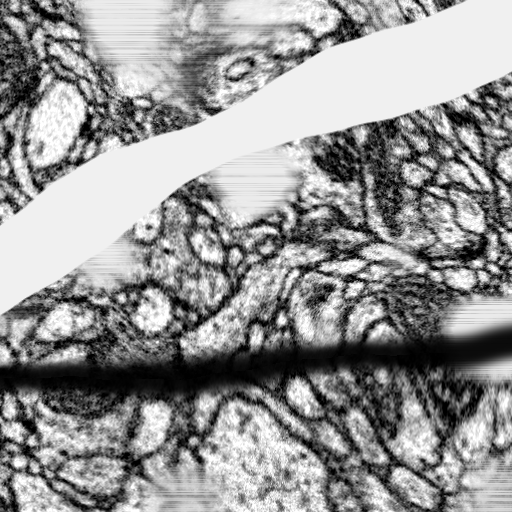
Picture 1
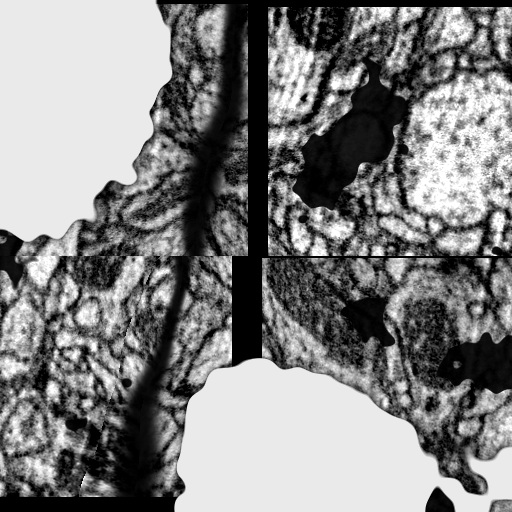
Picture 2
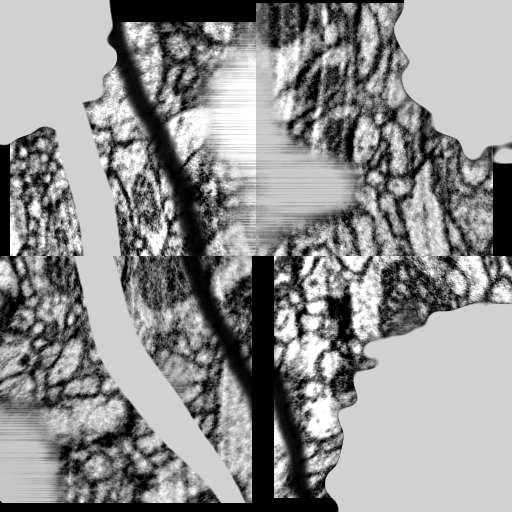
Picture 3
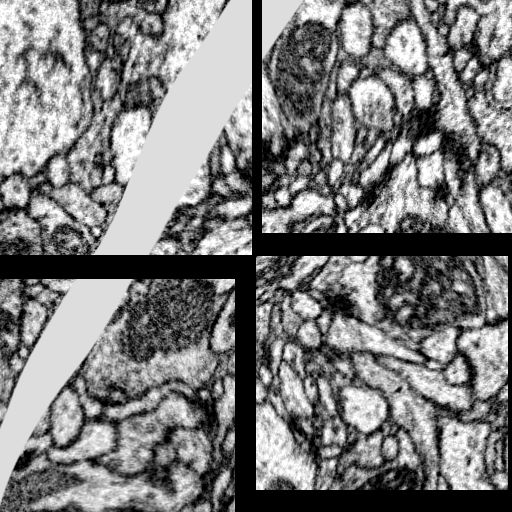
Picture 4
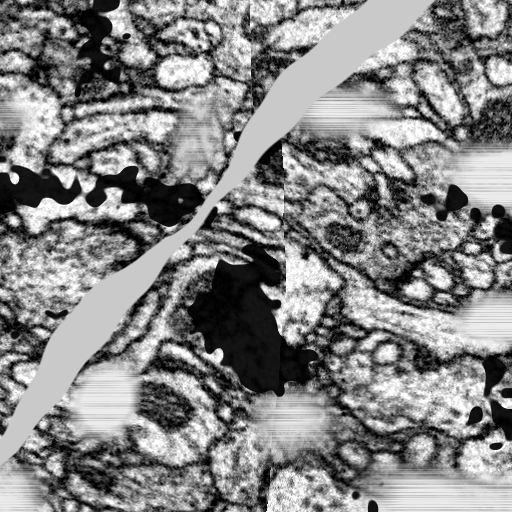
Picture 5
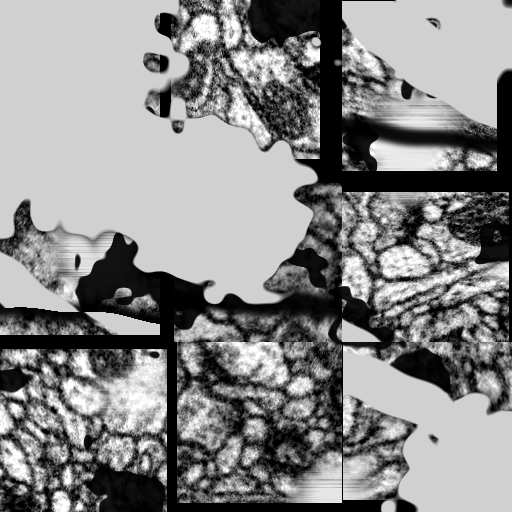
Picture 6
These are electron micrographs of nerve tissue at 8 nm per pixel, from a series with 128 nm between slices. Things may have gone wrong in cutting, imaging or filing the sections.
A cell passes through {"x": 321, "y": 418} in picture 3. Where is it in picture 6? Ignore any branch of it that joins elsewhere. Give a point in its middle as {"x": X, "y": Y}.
{"x": 400, "y": 262}

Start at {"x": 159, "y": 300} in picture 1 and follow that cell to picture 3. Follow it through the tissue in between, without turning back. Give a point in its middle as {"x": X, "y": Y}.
{"x": 204, "y": 492}

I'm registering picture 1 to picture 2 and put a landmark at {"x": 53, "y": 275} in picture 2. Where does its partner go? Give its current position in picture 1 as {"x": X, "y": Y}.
{"x": 306, "y": 25}

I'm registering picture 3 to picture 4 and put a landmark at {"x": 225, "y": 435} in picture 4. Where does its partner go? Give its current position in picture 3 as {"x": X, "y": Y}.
{"x": 209, "y": 381}

